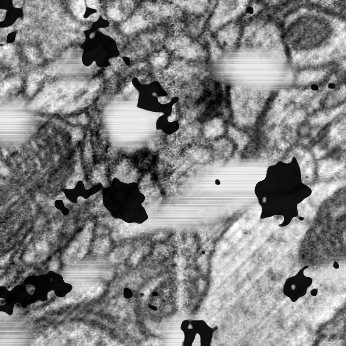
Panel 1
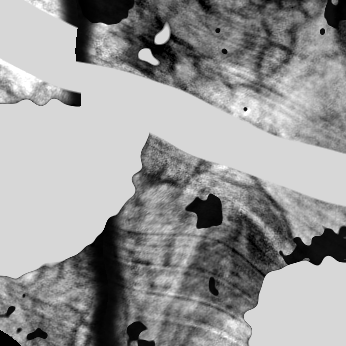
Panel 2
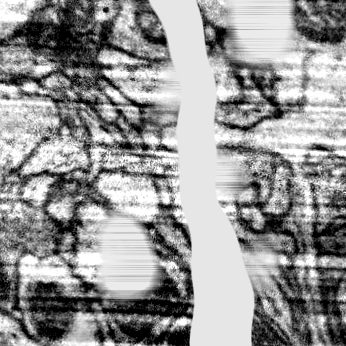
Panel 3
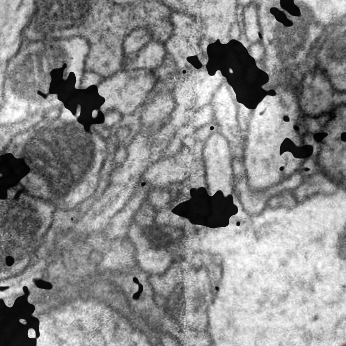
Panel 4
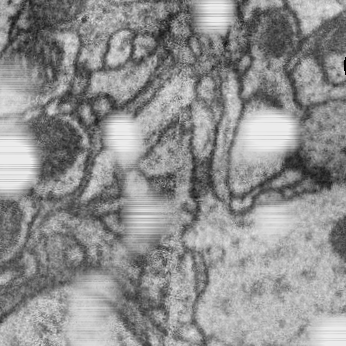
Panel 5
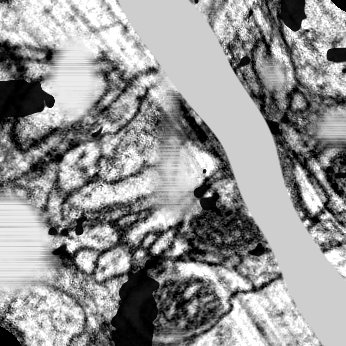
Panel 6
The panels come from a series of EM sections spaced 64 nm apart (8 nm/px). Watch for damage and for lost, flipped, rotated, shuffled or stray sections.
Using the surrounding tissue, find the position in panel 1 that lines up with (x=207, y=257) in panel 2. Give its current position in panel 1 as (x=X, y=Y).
(x=125, y=273)

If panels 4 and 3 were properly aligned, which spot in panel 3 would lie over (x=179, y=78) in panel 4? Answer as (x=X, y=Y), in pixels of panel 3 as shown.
(x=95, y=162)

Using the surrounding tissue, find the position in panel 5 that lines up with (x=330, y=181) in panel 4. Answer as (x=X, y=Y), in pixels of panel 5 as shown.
(x=315, y=180)

